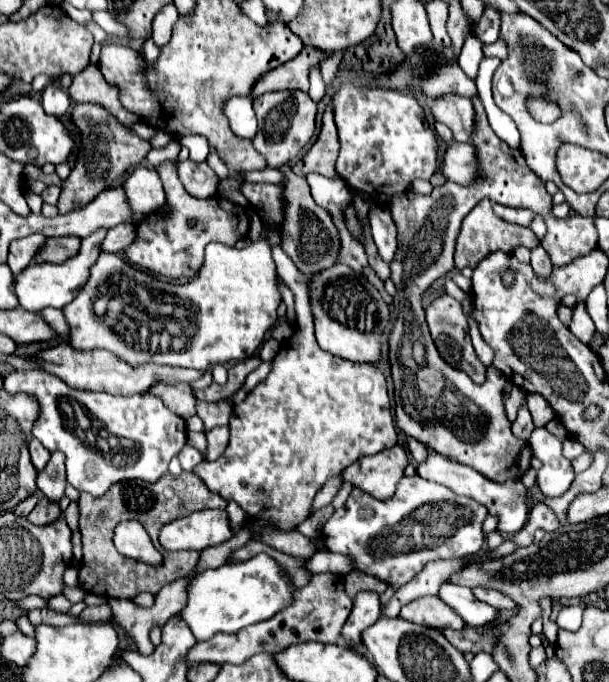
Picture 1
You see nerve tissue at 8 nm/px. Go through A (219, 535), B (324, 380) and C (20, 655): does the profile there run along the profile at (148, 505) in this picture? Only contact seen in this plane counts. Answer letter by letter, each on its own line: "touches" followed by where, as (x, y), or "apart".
A: touches (178, 518)
B: touches (208, 487)
C: apart

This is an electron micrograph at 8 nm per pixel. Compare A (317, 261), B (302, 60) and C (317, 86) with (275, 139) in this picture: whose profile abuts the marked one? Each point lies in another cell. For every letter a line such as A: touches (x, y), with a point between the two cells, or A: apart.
A: touches (283, 163)
B: touches (280, 89)
C: touches (311, 98)

